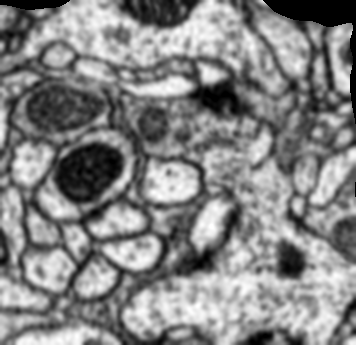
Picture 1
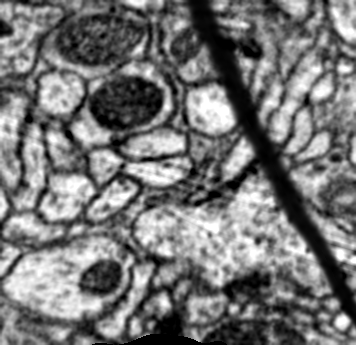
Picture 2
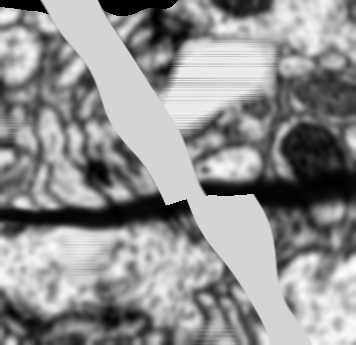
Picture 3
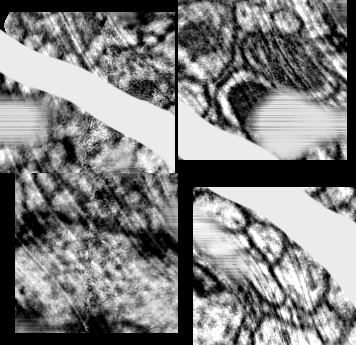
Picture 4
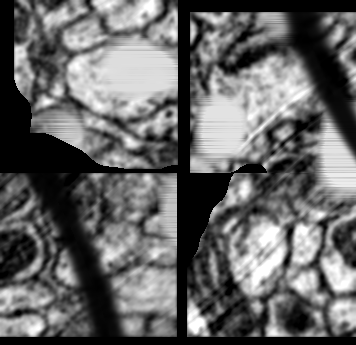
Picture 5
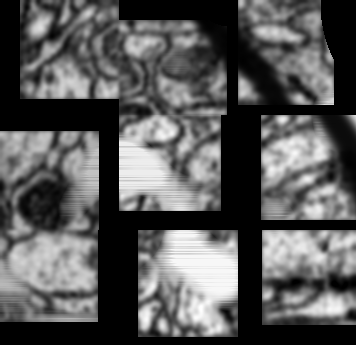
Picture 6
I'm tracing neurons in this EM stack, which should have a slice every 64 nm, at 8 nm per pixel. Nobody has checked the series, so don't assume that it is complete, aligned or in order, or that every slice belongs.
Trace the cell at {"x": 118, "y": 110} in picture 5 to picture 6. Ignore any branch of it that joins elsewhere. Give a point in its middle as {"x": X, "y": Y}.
{"x": 54, "y": 264}

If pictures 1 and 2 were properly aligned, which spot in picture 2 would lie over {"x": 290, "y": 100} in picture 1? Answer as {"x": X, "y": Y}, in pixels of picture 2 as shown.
{"x": 294, "y": 54}

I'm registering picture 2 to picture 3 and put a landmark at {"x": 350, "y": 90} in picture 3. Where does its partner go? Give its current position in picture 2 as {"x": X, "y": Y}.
{"x": 76, "y": 29}

